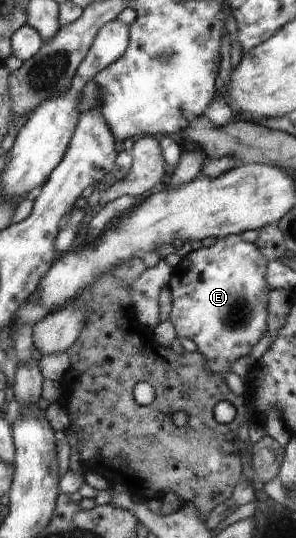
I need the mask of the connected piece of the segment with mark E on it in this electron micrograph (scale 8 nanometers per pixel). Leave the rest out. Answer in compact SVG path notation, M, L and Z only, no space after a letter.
M240 234L216 240L211 247L203 246L197 251L186 253L183 260L171 268L166 287L173 296L173 309L168 321L175 326L177 336L195 342L197 351L206 358L212 372L225 377L227 371L231 371L231 365L241 357L249 356L251 349L266 335L268 296L271 290L266 281L268 260L256 243L245 241Z

